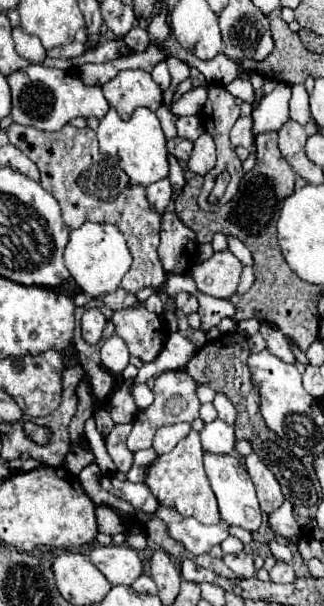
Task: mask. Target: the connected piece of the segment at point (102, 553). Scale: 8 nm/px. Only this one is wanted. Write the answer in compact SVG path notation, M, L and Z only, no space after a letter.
M97 546L91 552L91 562L103 572L109 584L131 586L143 574L143 562L129 546Z

